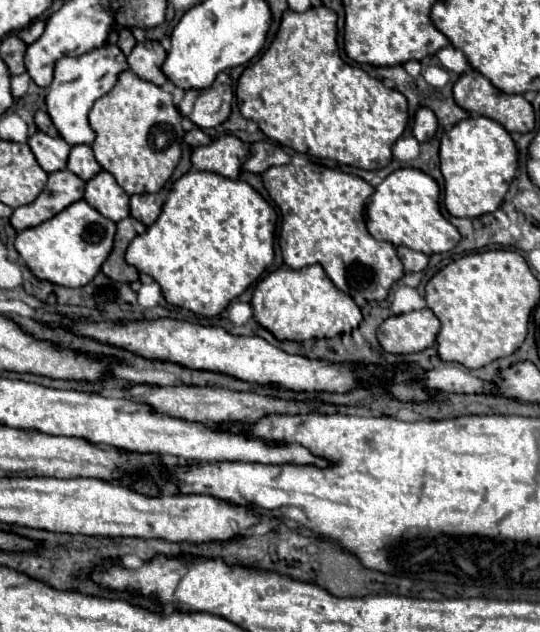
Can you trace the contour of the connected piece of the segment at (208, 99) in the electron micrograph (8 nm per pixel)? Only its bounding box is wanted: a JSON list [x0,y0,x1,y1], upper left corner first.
[178,73,232,129]

